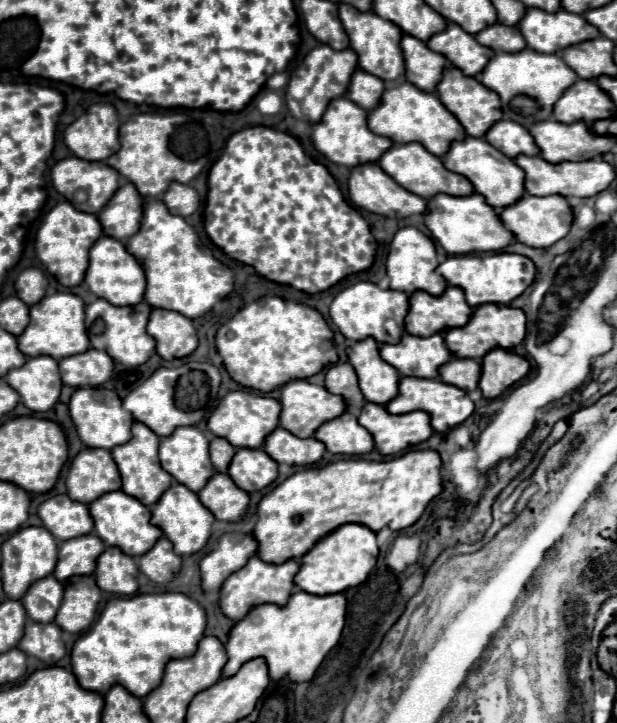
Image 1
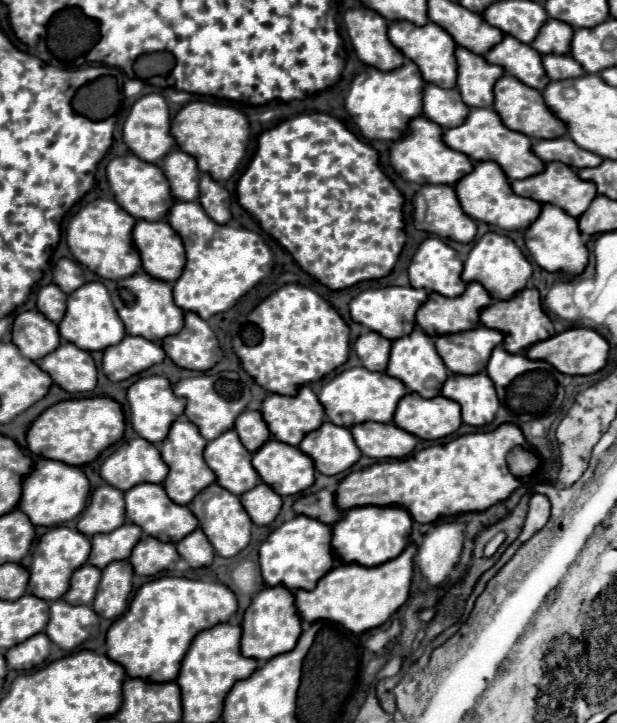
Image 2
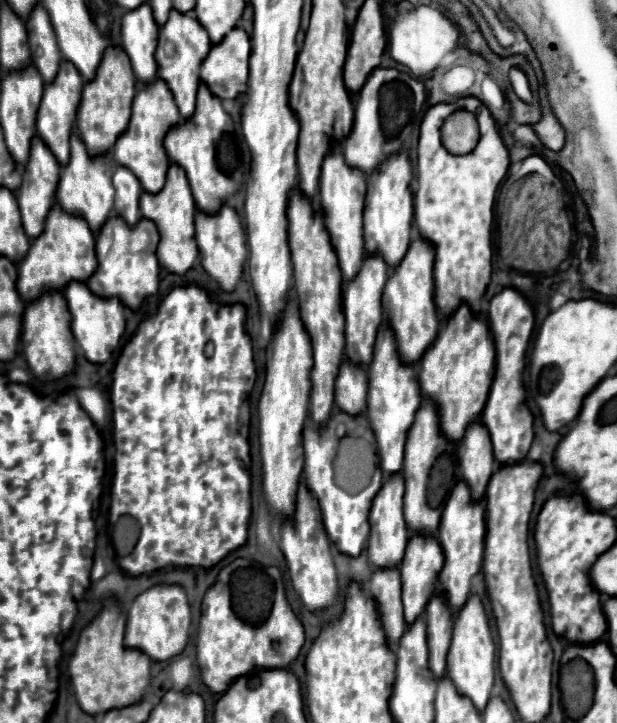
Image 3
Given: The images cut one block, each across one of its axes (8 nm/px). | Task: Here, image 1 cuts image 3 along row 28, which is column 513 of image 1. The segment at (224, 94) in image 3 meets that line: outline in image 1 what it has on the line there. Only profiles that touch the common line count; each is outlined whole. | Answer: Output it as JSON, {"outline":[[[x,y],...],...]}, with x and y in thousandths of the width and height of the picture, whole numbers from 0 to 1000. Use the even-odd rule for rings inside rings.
{"outline":[[[768,266],[765,271],[726,271],[726,268],[710,268],[703,274],[694,277],[694,288],[697,293],[690,296],[690,313],[700,318],[700,326],[716,337],[716,343],[726,351],[765,351],[765,349],[810,349],[817,346],[823,337],[830,337],[836,329],[830,324],[827,315],[817,313],[817,307],[810,304],[804,288],[797,288],[788,274],[775,266]]]}

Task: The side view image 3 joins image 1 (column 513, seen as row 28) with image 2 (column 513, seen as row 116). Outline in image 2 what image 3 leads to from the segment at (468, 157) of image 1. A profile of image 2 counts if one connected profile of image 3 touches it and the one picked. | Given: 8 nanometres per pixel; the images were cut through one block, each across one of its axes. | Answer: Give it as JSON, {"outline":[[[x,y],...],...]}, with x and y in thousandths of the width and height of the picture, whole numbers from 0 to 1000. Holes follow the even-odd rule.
{"outline":[[[895,224],[895,227],[885,227],[885,235],[869,241],[869,243],[859,243],[859,246],[849,246],[849,249],[833,249],[830,252],[830,263],[840,268],[840,271],[853,271],[853,274],[862,274],[875,282],[898,282],[911,290],[917,290],[924,299],[937,302],[940,296],[947,296],[956,285],[956,279],[966,274],[966,254],[963,252],[950,252],[943,249],[930,232],[924,232],[921,227],[908,227],[908,224]]]}

